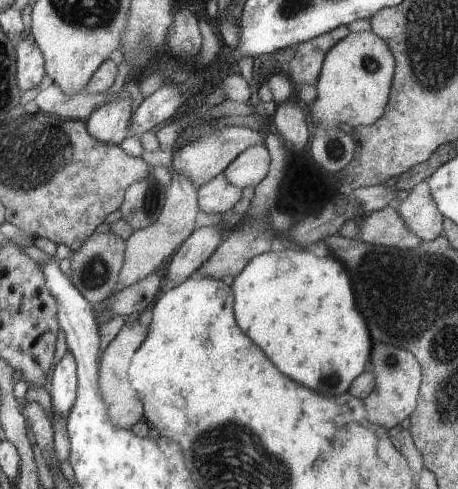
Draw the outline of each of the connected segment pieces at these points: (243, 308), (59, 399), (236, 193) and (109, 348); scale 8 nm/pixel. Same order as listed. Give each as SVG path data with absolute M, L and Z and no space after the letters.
M277 247L274 251L266 251L254 257L245 266L243 272L234 279L233 285L235 290L235 317L239 326L247 335L250 334L250 338L254 338L254 342L258 342L258 346L262 346L262 350L266 350L266 354L270 354L270 358L274 358L274 362L278 362L278 366L282 366L282 374L290 374L290 378L294 378L297 383L310 387L325 397L337 397L348 391L353 381L364 373L364 366L366 366L366 362L370 358L370 352L373 352L373 337L371 332L368 332L368 324L366 324L364 316L360 314L360 310L356 306L352 280L350 280L348 272L344 270L342 262L338 262L332 256L318 258L312 251L305 249L294 250L294 248Z
M69 350L54 368L52 390L49 394L55 413L67 416L77 395L76 362Z
M222 172L197 190L199 209L212 215L232 211L242 198L242 189L231 185Z
M139 320L132 322L131 324L125 324L120 332L116 335L116 338L107 344L104 354L101 358L101 368L99 369L99 387L101 393L105 398L107 404L107 413L110 420L118 427L131 429L142 418L142 400L138 398L136 392L130 392L128 388L128 366L130 366L130 358L132 354L137 352L142 344L146 340L149 330L146 325L142 325Z

